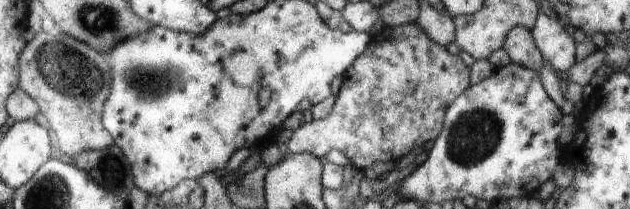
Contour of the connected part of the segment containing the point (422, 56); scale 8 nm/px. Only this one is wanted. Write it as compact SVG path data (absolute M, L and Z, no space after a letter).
M415 22L405 25L404 28L384 26L376 35L371 36L367 50L356 58L354 65L339 81L332 112L322 120L313 119L308 124L303 122L287 144L290 153L307 153L322 158L335 149L348 157L354 169L366 172L374 162L399 161L403 156L420 150L426 142L439 138L444 124L444 112L470 86L468 66L458 56L452 56L446 47L432 42Z

